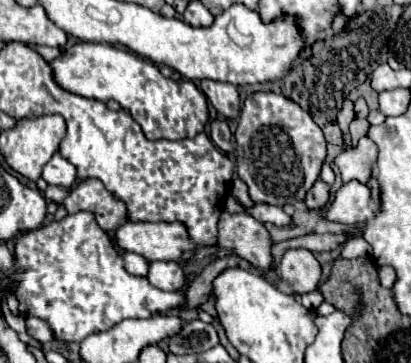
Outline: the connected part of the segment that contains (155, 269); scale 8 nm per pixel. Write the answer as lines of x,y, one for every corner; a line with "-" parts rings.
152,262
146,278
160,290
182,290
186,286
186,276
176,262

